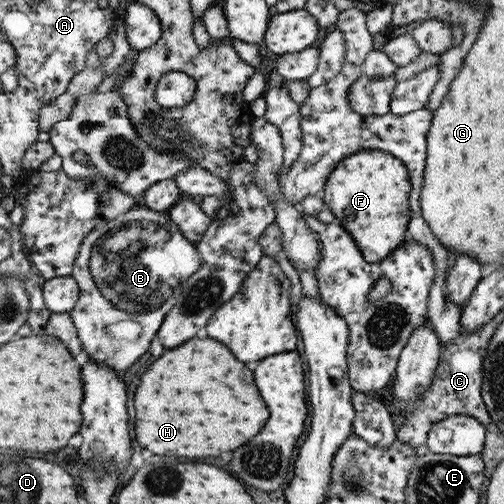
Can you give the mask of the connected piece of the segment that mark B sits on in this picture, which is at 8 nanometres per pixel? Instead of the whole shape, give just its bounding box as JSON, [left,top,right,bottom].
[69,199,203,373]

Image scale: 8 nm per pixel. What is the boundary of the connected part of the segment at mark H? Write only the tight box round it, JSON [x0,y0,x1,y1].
[134,338,268,458]

